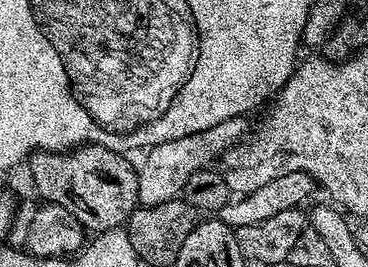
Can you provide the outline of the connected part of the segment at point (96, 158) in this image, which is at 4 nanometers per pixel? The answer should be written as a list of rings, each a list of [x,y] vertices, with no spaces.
[[[77,146],[71,150],[38,150],[26,163],[32,186],[41,194],[44,202],[53,202],[66,212],[73,214],[84,226],[85,231],[118,230],[127,223],[128,218],[140,205],[138,196],[137,167],[128,163],[123,153],[105,146]]]

